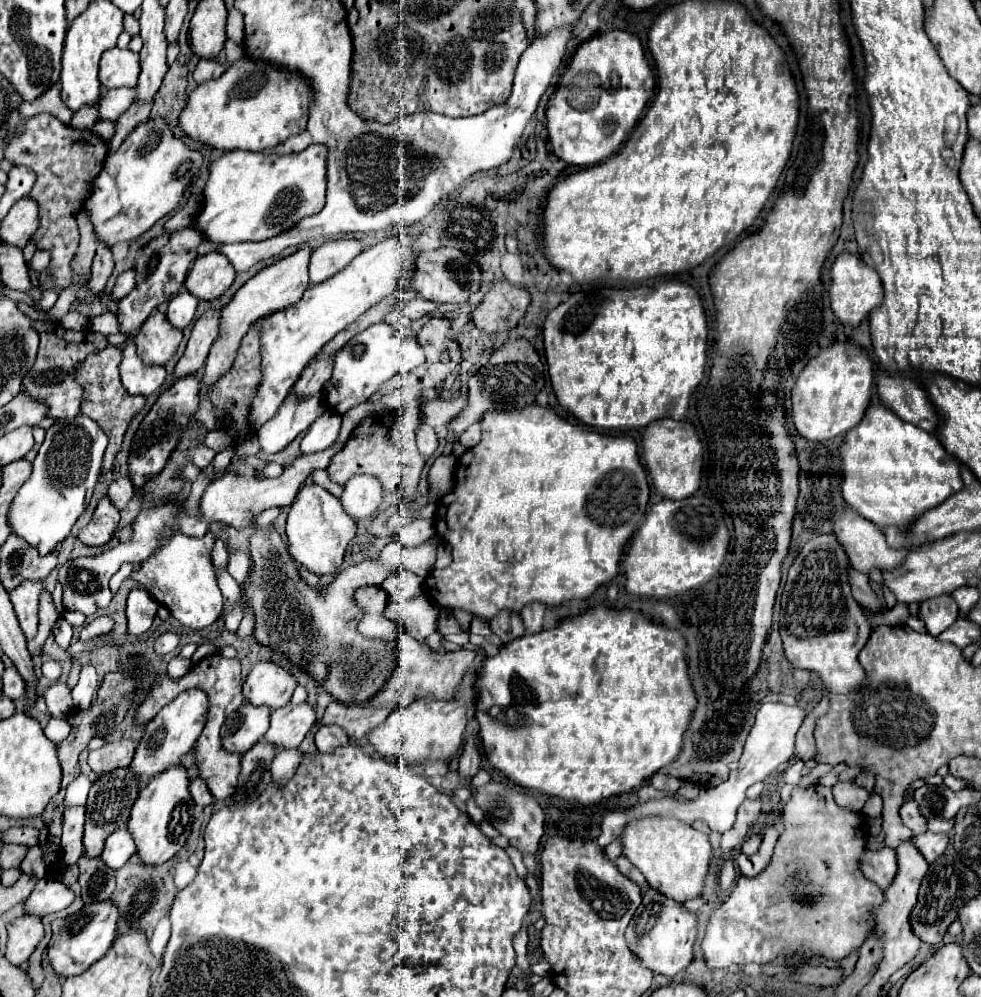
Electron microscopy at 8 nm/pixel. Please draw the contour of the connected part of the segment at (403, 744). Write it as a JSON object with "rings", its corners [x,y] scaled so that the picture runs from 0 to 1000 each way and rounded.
{"rings":[[[423,701],[419,707],[403,711],[388,727],[374,735],[376,745],[388,759],[405,759],[413,765],[431,765],[441,761],[458,763],[468,755],[476,729],[476,711],[448,701]]]}

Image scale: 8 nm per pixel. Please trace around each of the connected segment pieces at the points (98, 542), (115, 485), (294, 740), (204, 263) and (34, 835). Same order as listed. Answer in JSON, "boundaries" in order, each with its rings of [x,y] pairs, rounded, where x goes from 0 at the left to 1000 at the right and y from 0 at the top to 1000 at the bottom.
{"boundaries":[[[[105,498],[97,511],[93,525],[81,533],[81,541],[91,549],[105,549],[107,545],[111,545],[119,527],[121,511],[109,498]]],[[[125,478],[125,480],[117,480],[113,486],[111,486],[111,501],[121,509],[121,511],[127,511],[129,505],[136,501],[136,494],[138,494],[138,488],[134,484],[131,478]]],[[[313,703],[305,707],[295,705],[276,715],[276,729],[272,731],[270,741],[282,749],[305,749],[321,721],[321,711]]],[[[217,252],[199,260],[195,274],[189,280],[189,288],[201,300],[215,302],[227,296],[235,288],[238,280],[240,270],[233,260],[229,260],[223,252]]],[[[13,829],[3,836],[3,846],[19,846],[34,850],[40,846],[40,831],[36,829]]]]}

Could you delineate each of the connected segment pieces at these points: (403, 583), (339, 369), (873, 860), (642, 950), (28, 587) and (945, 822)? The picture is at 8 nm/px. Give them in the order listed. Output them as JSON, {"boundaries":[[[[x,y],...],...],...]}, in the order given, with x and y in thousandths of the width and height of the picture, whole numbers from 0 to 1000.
{"boundaries":[[[[407,573],[397,577],[388,589],[397,597],[397,603],[415,603],[421,597],[427,597],[431,593],[433,581],[423,577],[421,573]]],[[[384,324],[356,340],[356,344],[350,346],[350,350],[341,358],[341,368],[337,380],[331,384],[329,394],[331,402],[337,410],[344,414],[352,414],[358,408],[372,404],[394,380],[399,380],[405,374],[417,374],[433,364],[431,350],[421,336],[407,336],[403,330],[394,324]]],[[[900,850],[894,854],[884,852],[878,860],[878,874],[882,874],[884,882],[890,882],[900,894],[910,886],[914,878],[914,856],[912,852]]],[[[660,892],[655,896],[653,910],[647,914],[639,930],[637,942],[643,954],[657,966],[657,970],[678,980],[688,980],[706,962],[706,948],[710,942],[710,918],[694,910],[690,904],[678,900],[676,896]]],[[[28,581],[25,585],[9,593],[11,605],[15,609],[15,617],[28,641],[32,641],[34,635],[38,635],[38,609],[40,609],[40,597],[44,591],[46,591],[44,583]]],[[[951,819],[945,825],[945,831],[951,836],[967,836],[971,831],[971,821],[959,821],[959,819]]]]}

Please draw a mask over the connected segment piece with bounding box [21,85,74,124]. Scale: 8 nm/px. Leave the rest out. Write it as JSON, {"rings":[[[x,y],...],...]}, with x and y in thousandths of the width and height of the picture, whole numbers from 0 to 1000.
{"rings":[[[54,85],[50,91],[46,91],[38,99],[25,103],[23,109],[21,109],[21,115],[25,115],[25,117],[36,117],[40,113],[50,113],[50,115],[58,117],[65,124],[70,124],[75,114],[64,105],[64,101],[62,101],[62,87],[60,85]]]}

